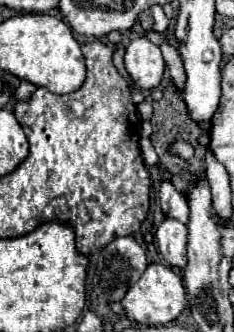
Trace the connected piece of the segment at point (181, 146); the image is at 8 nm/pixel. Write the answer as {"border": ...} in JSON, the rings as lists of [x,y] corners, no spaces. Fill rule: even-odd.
{"border":[[[179,139],[179,141],[171,141],[169,145],[169,153],[181,159],[191,159],[193,157],[193,145],[189,145],[187,141]]]}

